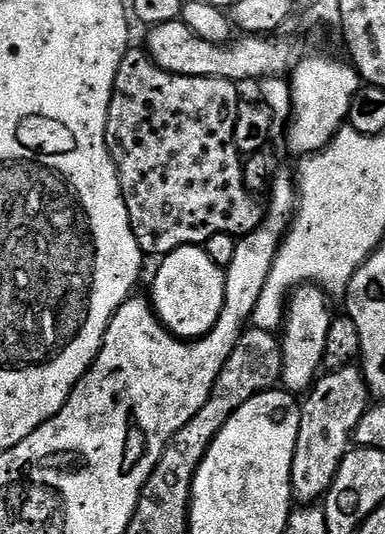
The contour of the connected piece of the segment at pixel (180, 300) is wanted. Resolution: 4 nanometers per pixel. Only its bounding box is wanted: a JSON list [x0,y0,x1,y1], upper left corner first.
[148,244,226,340]

